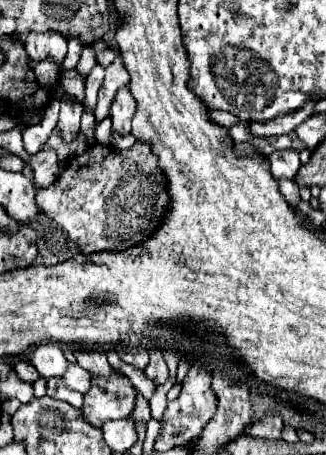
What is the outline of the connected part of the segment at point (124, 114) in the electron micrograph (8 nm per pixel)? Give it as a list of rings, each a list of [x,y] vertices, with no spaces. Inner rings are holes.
[[[123,86],[117,90],[115,100],[111,104],[111,120],[113,120],[113,132],[129,134],[131,132],[131,118],[135,114],[135,98],[129,92],[129,86]]]

